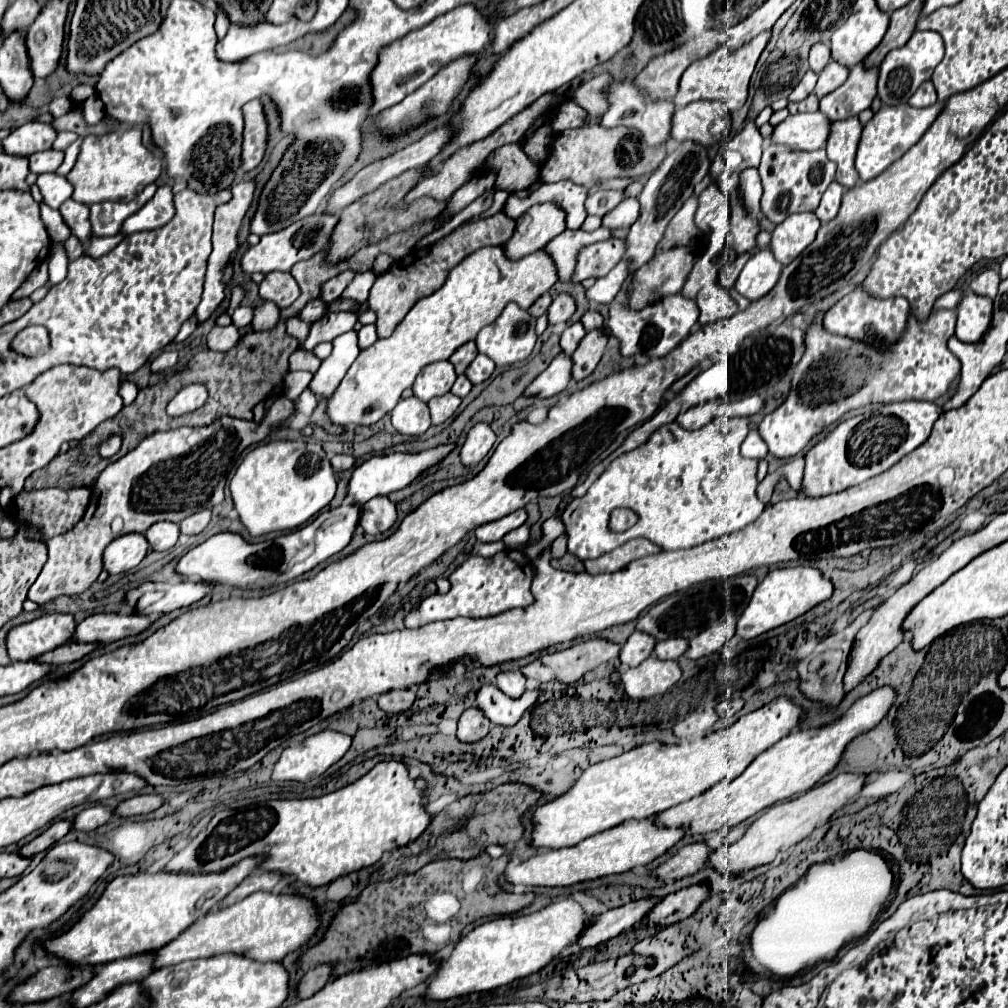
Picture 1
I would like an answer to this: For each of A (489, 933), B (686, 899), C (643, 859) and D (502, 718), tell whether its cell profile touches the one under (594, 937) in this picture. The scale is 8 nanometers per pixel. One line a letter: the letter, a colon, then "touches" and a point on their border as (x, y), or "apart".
A: touches (583, 930)
B: touches (649, 911)
C: apart
D: apart

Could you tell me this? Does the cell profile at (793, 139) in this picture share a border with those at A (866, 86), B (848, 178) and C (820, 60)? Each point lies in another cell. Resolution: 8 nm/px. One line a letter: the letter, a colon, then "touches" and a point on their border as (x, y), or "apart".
A: touches (825, 115)
B: touches (828, 134)
C: apart

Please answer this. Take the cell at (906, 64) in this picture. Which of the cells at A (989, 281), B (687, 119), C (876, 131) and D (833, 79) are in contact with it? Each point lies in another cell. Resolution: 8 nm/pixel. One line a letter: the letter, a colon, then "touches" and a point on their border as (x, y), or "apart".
A: apart
B: apart
C: touches (894, 104)
D: apart

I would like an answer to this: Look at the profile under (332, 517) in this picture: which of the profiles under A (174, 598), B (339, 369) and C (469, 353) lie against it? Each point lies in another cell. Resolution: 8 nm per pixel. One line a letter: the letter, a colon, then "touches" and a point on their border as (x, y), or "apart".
A: touches (199, 581)
B: apart
C: apart

